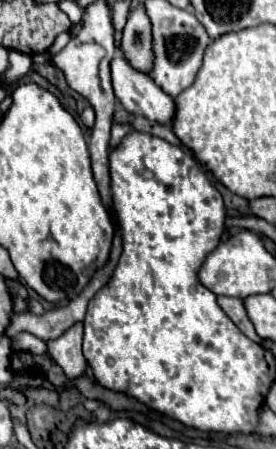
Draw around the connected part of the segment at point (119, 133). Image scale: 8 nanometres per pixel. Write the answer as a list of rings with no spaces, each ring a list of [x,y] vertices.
[[[113,124],[113,128],[111,128],[111,140],[109,140],[109,150],[115,150],[129,132],[131,132],[131,126]]]

